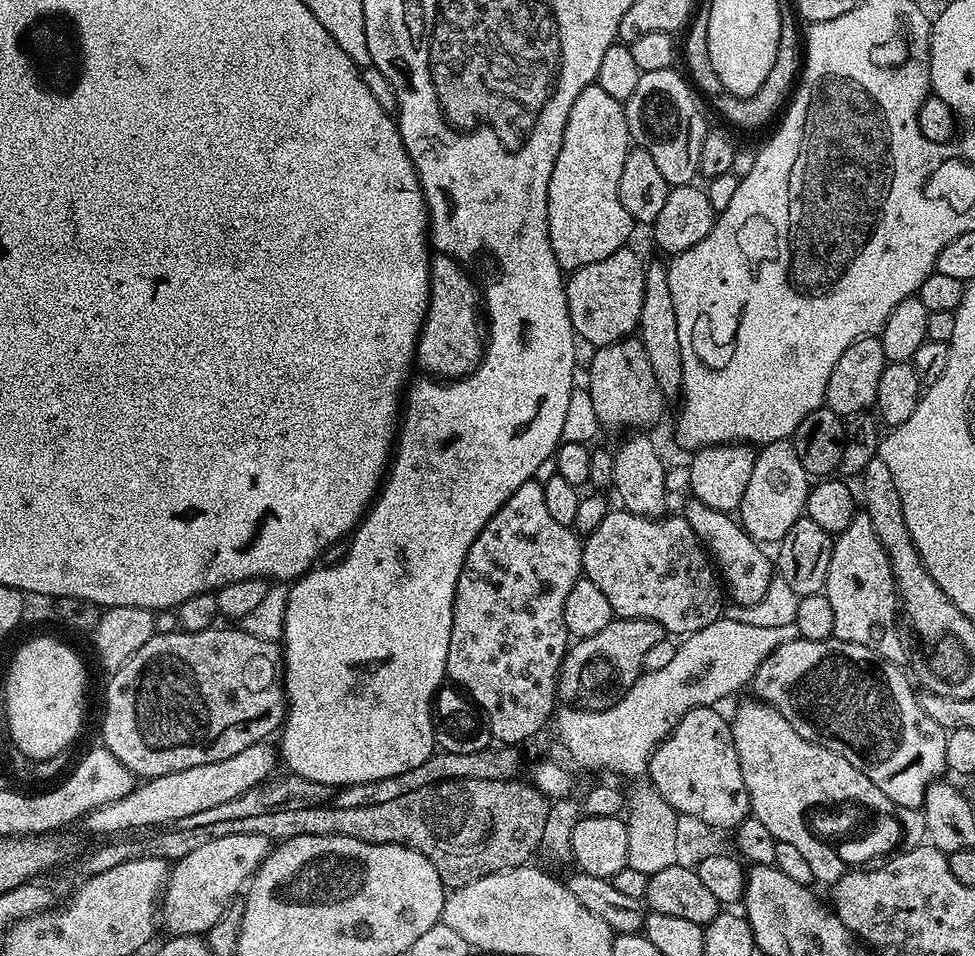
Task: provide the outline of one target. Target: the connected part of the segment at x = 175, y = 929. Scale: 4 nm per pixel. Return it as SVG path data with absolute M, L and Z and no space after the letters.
M235 834L229 837L217 838L207 842L198 850L191 850L180 860L171 865L168 873L168 883L162 893L162 924L174 936L199 936L206 934L218 918L241 895L242 889L252 879L261 862L268 857L270 841L261 834Z

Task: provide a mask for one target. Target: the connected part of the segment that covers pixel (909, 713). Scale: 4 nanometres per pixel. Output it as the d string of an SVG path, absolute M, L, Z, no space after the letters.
M835 638L818 642L799 639L786 642L771 652L752 677L750 688L765 704L778 710L802 738L821 744L834 754L842 754L842 758L866 774L866 778L870 778L870 782L874 782L897 809L923 809L928 787L937 783L943 777L940 775L946 772L948 732L922 710L909 673L905 669L904 673L900 667L897 661L882 658L874 654L874 650L854 642Z

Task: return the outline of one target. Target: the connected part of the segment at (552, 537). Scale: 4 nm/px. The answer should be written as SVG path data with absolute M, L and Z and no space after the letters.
M533 478L522 482L510 498L482 526L474 546L462 562L454 594L454 618L450 630L447 679L470 697L489 720L487 731L504 746L523 746L531 736L549 727L558 707L558 681L564 655L570 647L566 630L566 597L574 582L582 579L582 540L572 528L554 522L546 506L544 485Z

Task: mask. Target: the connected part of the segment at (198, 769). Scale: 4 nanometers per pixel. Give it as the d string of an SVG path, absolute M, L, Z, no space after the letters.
M261 742L254 746L246 746L246 750L242 750L239 754L234 754L230 758L222 758L222 762L210 762L206 766L190 766L190 770L178 770L174 774L162 774L161 776L154 776L145 779L143 782L137 783L130 794L126 794L125 797L120 797L114 802L102 805L101 808L95 808L92 812L89 812L86 816L86 822L88 822L88 828L92 832L120 832L116 834L124 834L127 828L144 828L140 830L152 830L157 826L172 826L179 821L184 821L190 814L201 813L205 809L213 809L214 806L221 805L222 802L228 802L230 799L238 798L244 791L250 790L251 787L258 786L264 780L267 780L277 771L278 768L278 752L275 747L271 748L271 743Z

